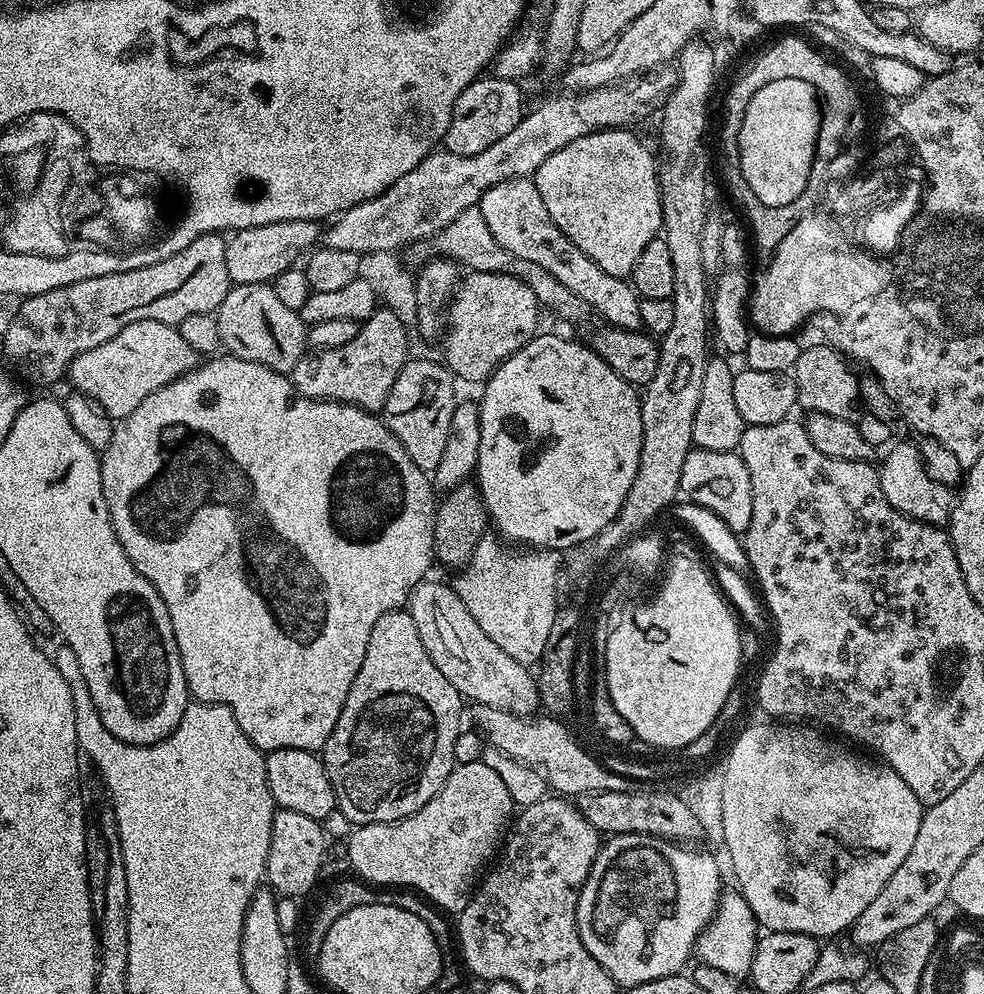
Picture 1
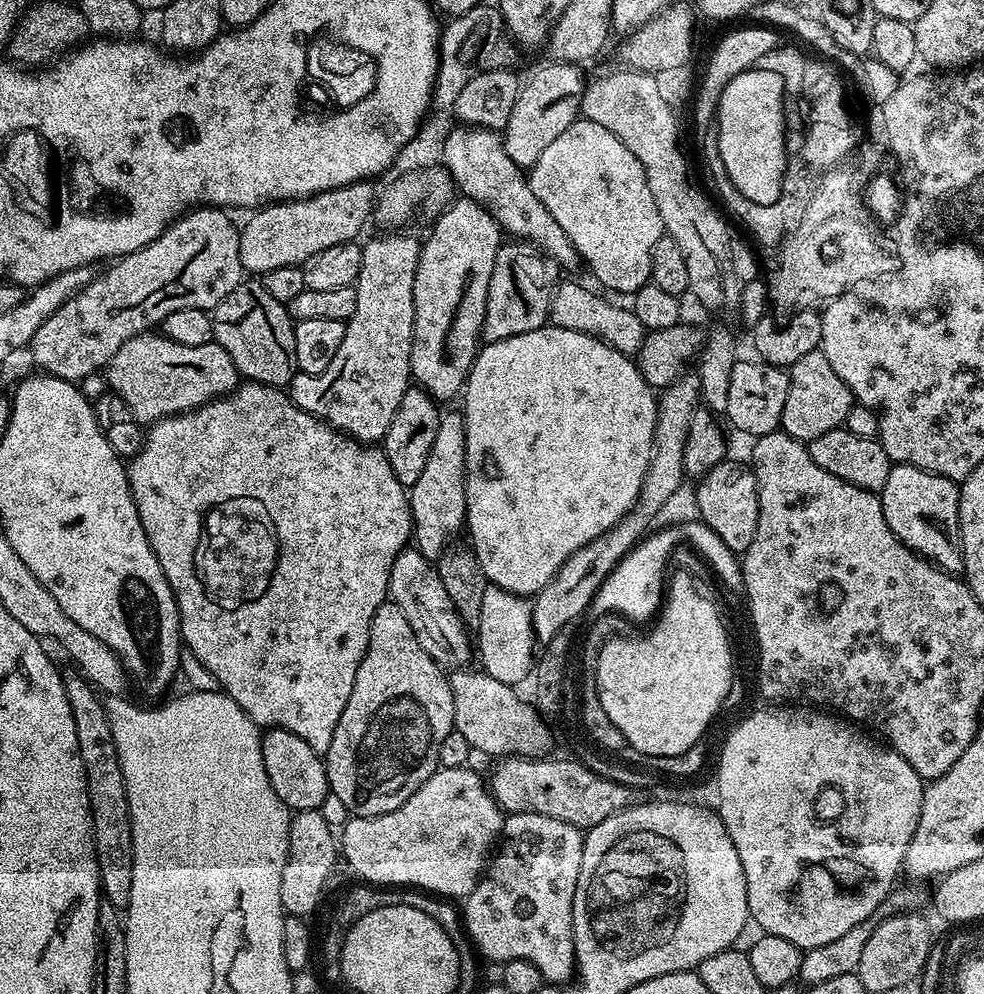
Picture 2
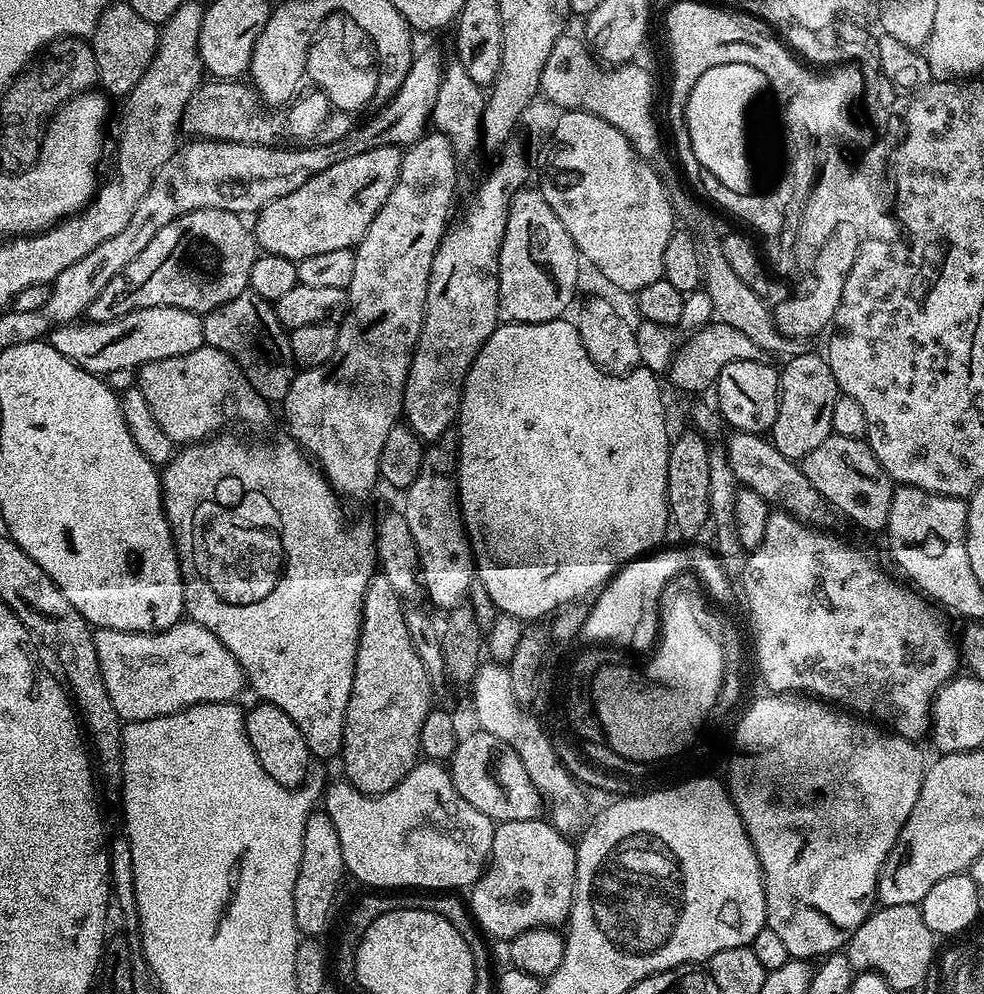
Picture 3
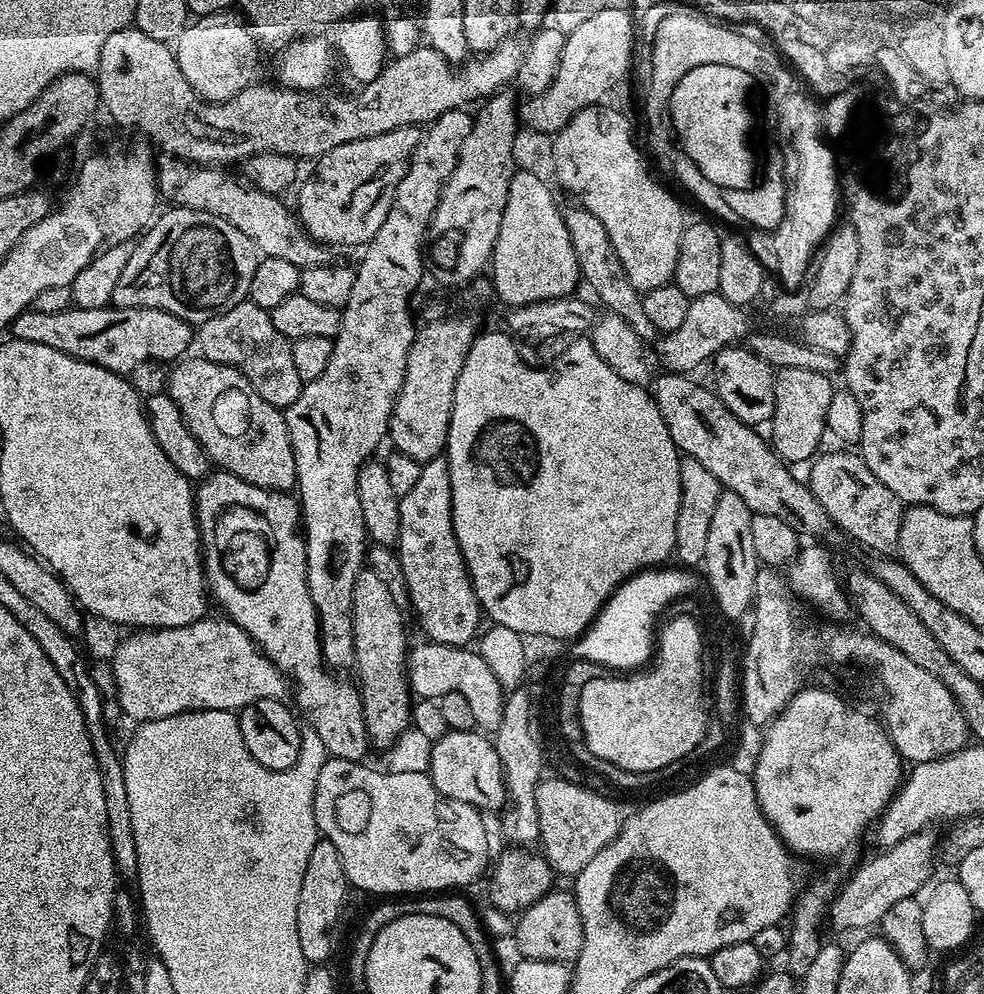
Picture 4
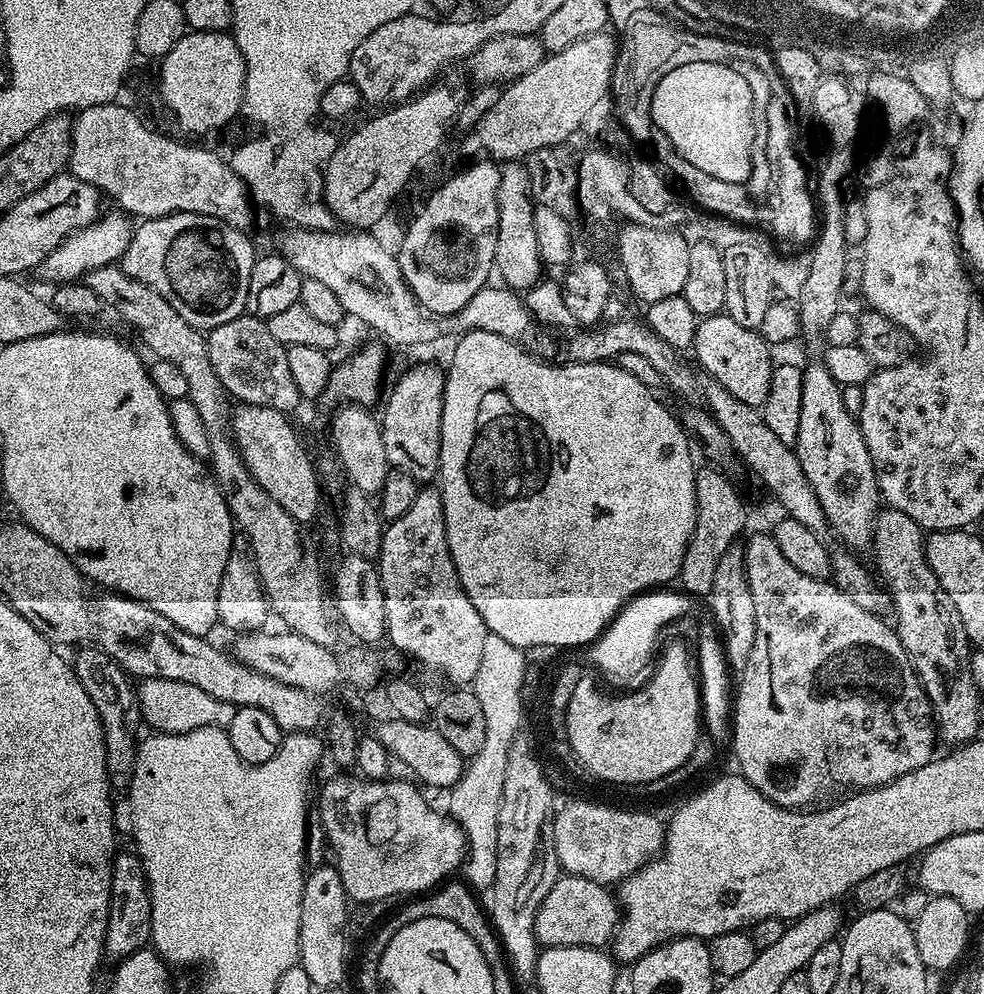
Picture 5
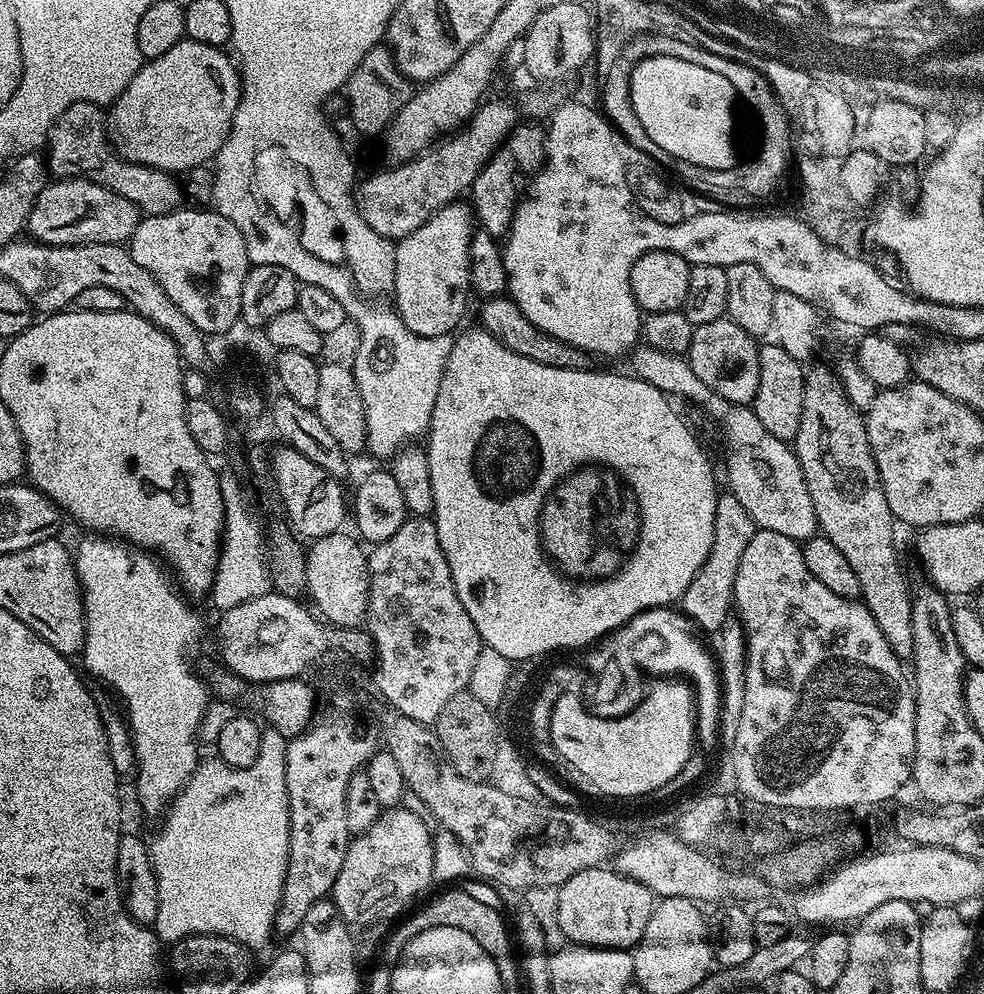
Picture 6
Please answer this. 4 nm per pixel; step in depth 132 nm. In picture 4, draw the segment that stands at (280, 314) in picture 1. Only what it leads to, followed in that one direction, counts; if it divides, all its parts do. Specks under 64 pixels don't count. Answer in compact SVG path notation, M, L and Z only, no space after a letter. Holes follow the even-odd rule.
M250 298L238 306L230 306L230 310L222 314L214 314L214 318L206 318L206 322L195 329L194 344L197 349L200 347L199 355L203 359L241 372L262 399L270 402L270 406L283 410L298 398L302 382L294 366L292 341L278 334L271 311L258 306Z

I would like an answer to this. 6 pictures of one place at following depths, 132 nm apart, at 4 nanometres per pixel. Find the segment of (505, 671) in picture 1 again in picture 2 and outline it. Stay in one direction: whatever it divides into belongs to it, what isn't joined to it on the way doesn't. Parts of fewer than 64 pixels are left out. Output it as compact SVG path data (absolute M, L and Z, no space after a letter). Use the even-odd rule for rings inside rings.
M415 546L403 548L398 558L394 558L388 594L391 603L406 614L410 630L414 630L418 642L422 642L422 650L426 650L432 660L448 670L463 669L471 665L468 664L471 660L473 663L474 644L469 629L462 622L458 610L454 610L454 602L450 602L450 594L446 594L446 586L442 586L436 564L425 558Z

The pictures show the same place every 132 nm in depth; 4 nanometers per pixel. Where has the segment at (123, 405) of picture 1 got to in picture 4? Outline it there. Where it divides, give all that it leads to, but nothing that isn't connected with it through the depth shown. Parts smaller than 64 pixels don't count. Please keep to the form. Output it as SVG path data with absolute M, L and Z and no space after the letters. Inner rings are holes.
M203 358L188 359L181 359L169 371L166 395L178 406L182 418L186 418L190 434L194 434L209 461L217 469L242 478L245 484L268 488L272 492L291 493L296 488L296 463L283 411L262 399L258 390L254 390L254 386L250 386L248 379L238 370Z

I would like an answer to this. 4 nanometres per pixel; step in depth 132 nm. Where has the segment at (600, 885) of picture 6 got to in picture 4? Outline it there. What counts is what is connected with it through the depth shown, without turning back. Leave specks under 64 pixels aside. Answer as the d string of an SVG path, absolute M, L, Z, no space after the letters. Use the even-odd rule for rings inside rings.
M553 890L519 915L513 929L512 940L516 942L519 955L526 960L562 962L571 965L582 954L582 914L571 892Z

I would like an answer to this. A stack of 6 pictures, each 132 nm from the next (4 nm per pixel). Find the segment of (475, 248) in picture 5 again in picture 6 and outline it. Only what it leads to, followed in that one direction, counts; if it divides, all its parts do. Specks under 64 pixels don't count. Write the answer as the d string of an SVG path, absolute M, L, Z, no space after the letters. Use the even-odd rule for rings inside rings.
M453 202L447 204L442 210L438 210L429 220L422 222L422 226L418 226L418 230L414 230L414 234L406 234L396 244L396 265L394 266L394 286L392 292L394 299L394 310L402 318L402 322L406 326L406 330L410 330L419 336L426 338L434 338L435 336L447 337L447 332L455 333L457 331L456 323L464 316L464 307L468 304L468 296L470 297L469 285L469 268L471 266L471 240L474 233L474 213L467 203Z

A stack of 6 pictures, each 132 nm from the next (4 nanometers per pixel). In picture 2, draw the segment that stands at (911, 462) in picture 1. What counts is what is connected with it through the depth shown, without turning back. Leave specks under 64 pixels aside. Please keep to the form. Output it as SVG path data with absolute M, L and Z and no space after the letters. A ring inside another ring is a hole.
M893 463L886 486L879 490L886 526L907 548L941 568L943 572L963 573L964 551L960 545L960 484L922 470L913 464Z

